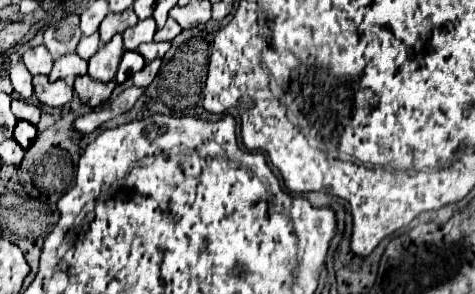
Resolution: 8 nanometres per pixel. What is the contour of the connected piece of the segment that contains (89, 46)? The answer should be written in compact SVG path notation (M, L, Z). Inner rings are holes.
M92 34L92 36L82 36L78 48L76 48L76 54L84 60L90 60L96 52L100 50L100 34Z

